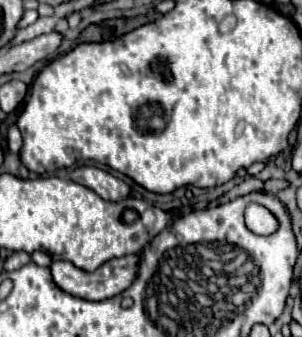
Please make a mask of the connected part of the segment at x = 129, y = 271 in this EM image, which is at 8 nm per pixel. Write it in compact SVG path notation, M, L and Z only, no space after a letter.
M135 253L135 255L125 255L125 257L119 257L119 259L111 259L107 261L105 265L101 265L97 271L93 273L87 273L79 267L75 267L71 261L61 261L61 259L55 259L53 265L51 265L51 273L53 273L53 279L55 283L71 293L71 295L77 295L81 299L89 299L89 301L103 301L103 299L109 299L109 297L115 297L119 295L121 291L125 291L133 281L135 281L135 275L137 275L137 269L139 269L139 259L141 259L141 253Z

